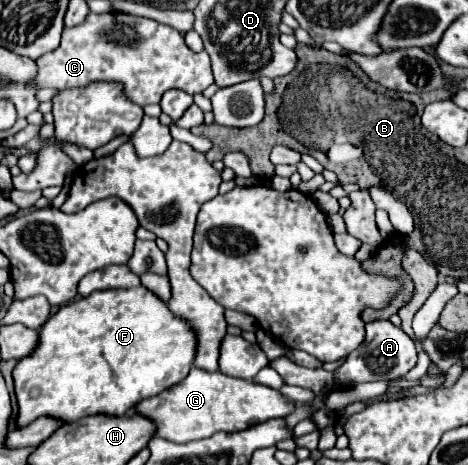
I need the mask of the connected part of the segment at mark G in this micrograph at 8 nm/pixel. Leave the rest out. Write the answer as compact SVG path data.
M192 366L188 376L176 386L164 390L158 396L144 398L134 406L134 412L146 416L154 422L154 436L170 442L190 442L208 438L214 432L238 432L252 424L288 416L294 410L294 404L280 396L278 390L252 380L232 378L222 372L206 372Z

